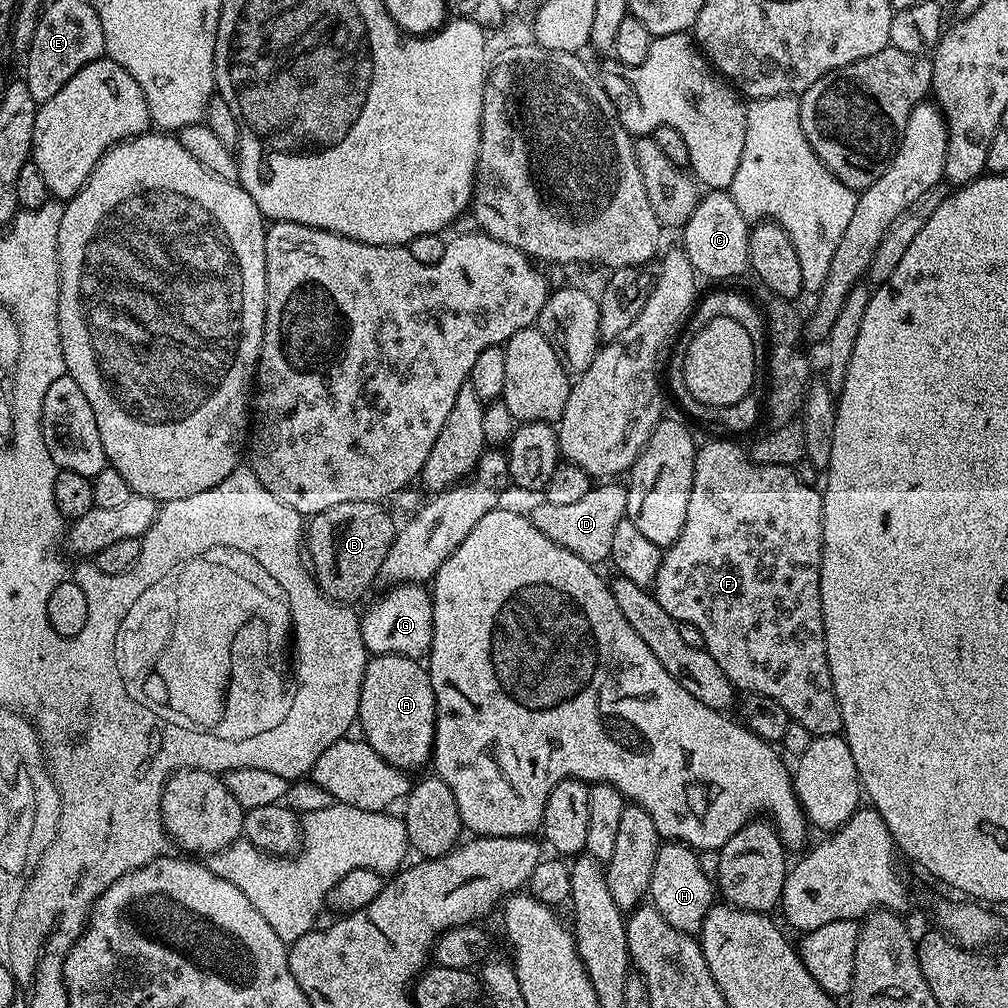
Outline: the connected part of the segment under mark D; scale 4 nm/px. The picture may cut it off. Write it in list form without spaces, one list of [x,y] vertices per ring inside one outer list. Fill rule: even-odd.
[[[600,482],[573,504],[554,506],[547,502],[540,502],[533,512],[530,512],[532,525],[550,542],[570,550],[578,558],[582,558],[593,566],[607,561],[612,555],[614,546],[614,530],[618,530],[618,522],[622,522],[628,515],[628,490],[620,482]]]

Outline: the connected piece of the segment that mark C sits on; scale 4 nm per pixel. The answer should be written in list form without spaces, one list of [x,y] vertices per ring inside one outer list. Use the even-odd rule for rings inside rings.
[[[712,190],[699,197],[696,208],[682,225],[684,253],[701,277],[709,276],[716,282],[732,282],[735,276],[749,271],[748,234],[750,221],[738,210],[731,195],[724,190]],[[708,195],[708,196],[704,196]]]

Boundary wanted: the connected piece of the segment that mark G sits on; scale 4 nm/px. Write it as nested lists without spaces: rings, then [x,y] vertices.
[[[397,584],[387,591],[360,616],[360,633],[365,648],[377,656],[423,657],[432,647],[434,630],[429,589],[424,584]]]

